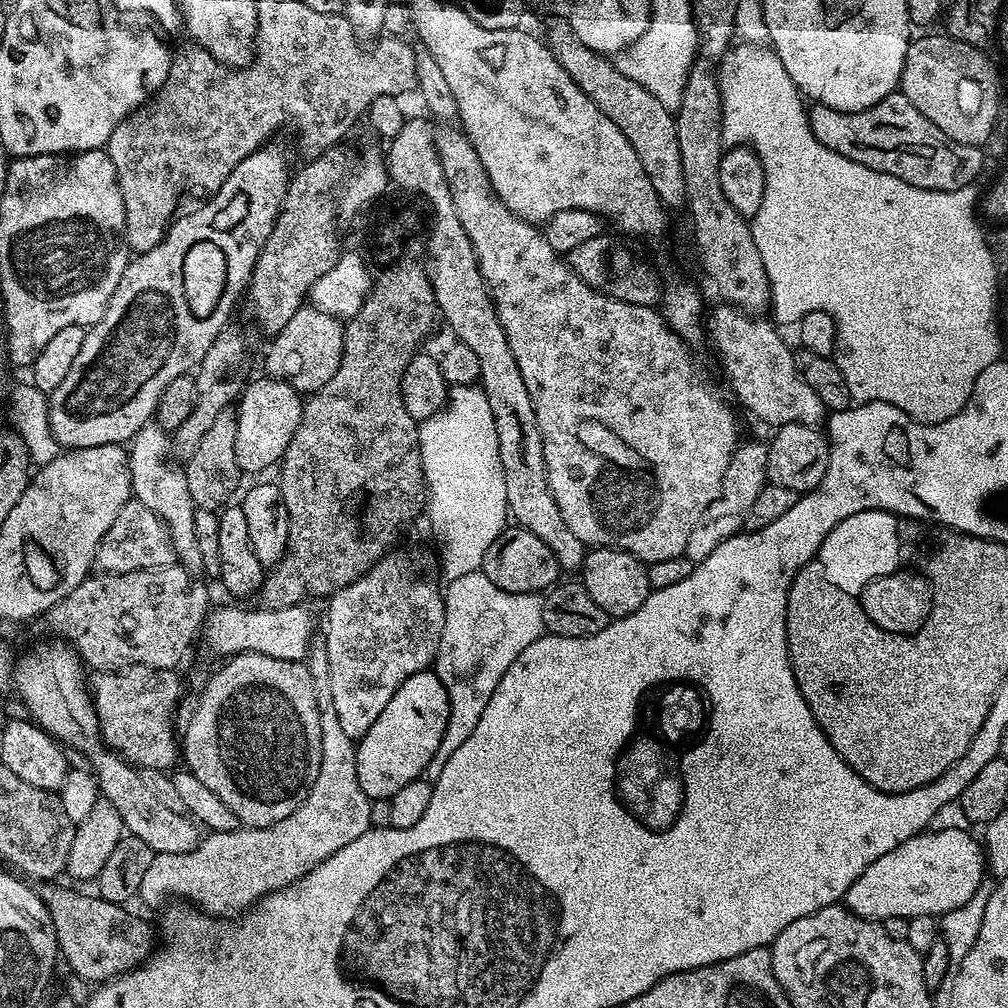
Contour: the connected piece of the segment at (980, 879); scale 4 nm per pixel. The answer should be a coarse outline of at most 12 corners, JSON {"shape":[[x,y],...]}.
{"shape":[[925,830],[842,901],[863,920],[942,917],[985,883],[985,849]]}

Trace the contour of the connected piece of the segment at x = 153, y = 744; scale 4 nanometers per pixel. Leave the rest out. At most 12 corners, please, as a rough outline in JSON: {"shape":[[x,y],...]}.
{"shape":[[170,668],[91,677],[103,743],[137,769],[181,759]]}

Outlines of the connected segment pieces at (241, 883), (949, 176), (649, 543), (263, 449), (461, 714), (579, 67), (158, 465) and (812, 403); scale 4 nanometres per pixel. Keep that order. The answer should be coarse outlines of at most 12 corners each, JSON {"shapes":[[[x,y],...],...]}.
{"shapes":[[[323,639],[306,657],[322,758],[282,822],[153,855],[139,899],[217,918],[301,880],[372,827]],[[897,90],[857,112],[813,103],[814,138],[922,190],[976,184],[986,152]],[[436,152],[589,549],[684,555],[736,416]],[[249,379],[234,408],[244,474],[275,469],[304,409],[284,380]],[[447,581],[434,671],[450,718],[426,776],[474,734],[546,632],[537,593]],[[553,19],[546,43],[626,134],[665,209],[686,182],[675,115]],[[149,422],[128,448],[132,494],[158,514],[175,559],[202,569],[197,507],[169,433]],[[721,303],[706,336],[764,424],[823,425],[771,319]]]}

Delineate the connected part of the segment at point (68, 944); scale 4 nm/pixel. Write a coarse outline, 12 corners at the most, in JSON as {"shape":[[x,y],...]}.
{"shape":[[44,882],[59,955],[96,986],[152,955],[153,925]]}

